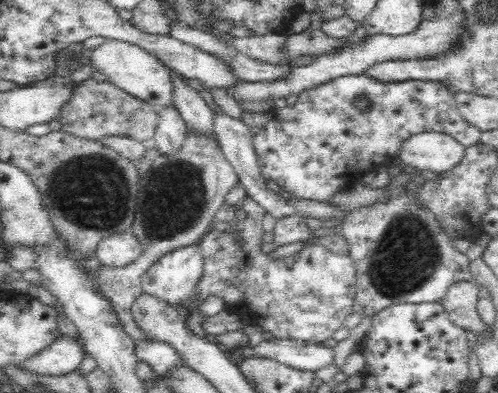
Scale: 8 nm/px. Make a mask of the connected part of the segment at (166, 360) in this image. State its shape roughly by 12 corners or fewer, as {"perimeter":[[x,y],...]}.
{"perimeter":[[137,340],[136,357],[157,377],[179,363],[173,347]]}

